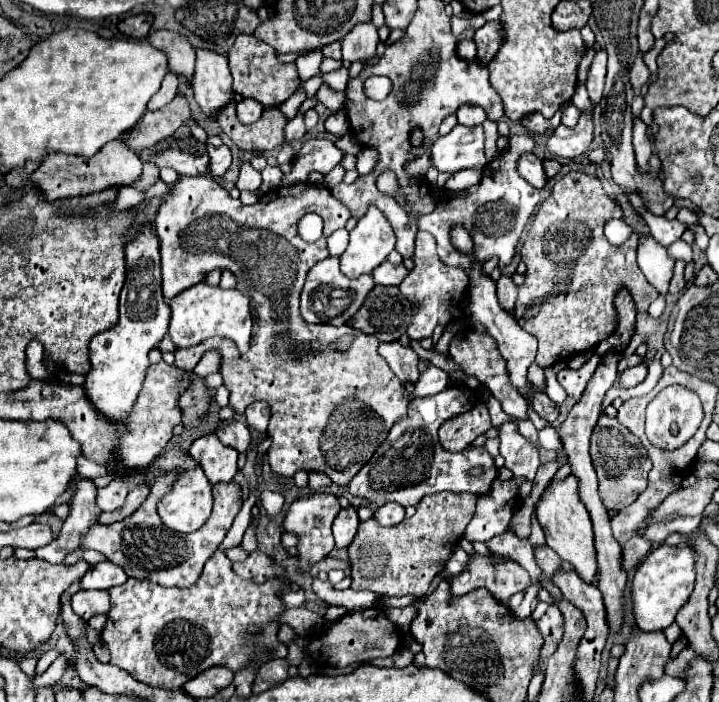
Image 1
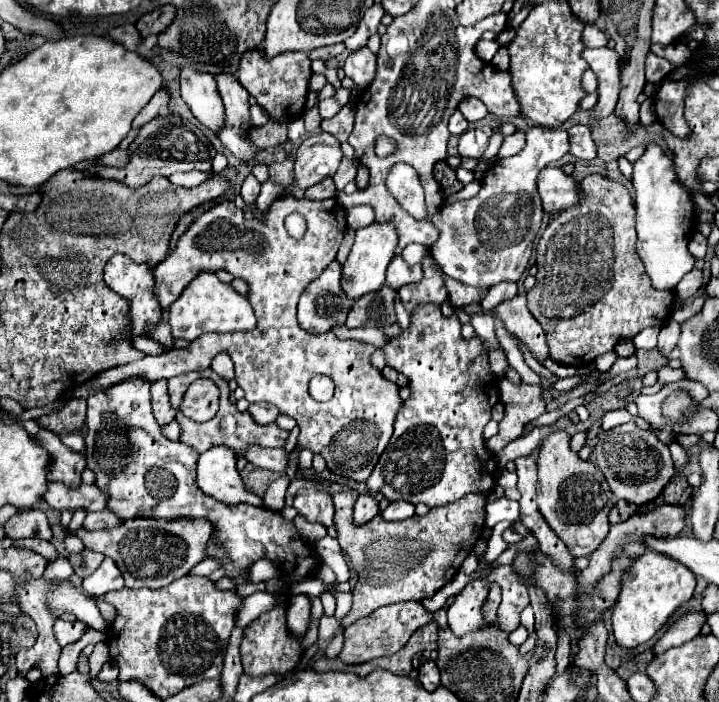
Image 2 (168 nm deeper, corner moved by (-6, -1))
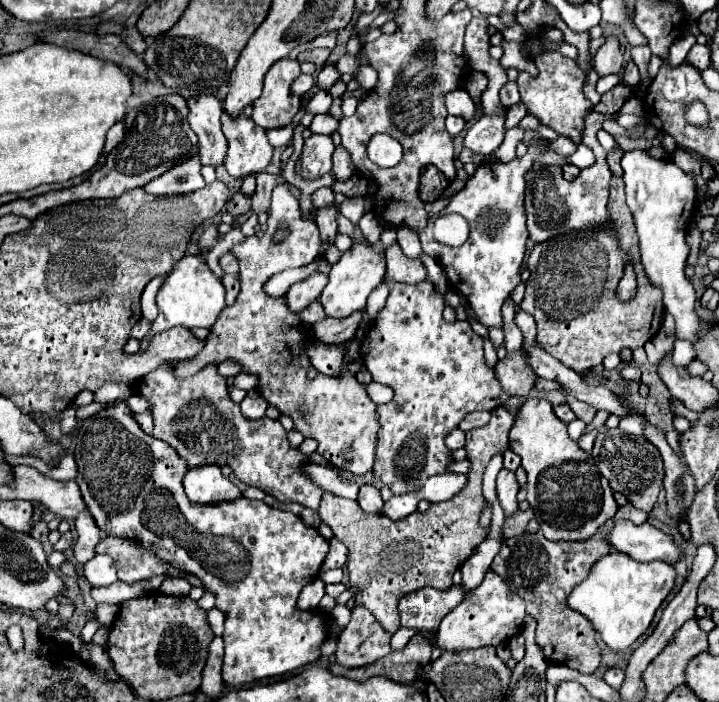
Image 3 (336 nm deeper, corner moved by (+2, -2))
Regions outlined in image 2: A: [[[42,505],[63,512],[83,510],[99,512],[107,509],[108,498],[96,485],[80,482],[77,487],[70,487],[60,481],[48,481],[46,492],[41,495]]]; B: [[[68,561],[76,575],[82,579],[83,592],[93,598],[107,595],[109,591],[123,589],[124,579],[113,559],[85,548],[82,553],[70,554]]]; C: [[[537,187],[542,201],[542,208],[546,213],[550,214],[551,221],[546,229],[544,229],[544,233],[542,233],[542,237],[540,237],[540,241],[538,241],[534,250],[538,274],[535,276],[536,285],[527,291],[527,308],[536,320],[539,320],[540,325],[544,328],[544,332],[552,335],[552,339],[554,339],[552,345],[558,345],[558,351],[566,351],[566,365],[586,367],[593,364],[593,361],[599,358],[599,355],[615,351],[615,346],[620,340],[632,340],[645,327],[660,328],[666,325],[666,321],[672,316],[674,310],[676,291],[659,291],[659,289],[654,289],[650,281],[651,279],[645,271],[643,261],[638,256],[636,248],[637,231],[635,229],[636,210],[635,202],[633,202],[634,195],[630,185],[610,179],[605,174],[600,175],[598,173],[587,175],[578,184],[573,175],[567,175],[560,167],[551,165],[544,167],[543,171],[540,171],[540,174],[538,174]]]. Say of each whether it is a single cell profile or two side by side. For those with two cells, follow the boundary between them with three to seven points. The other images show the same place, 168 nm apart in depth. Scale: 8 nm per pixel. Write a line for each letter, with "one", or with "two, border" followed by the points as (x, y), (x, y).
A: one
B: two, border (105, 557), (95, 569), (83, 579)
C: two, border (579, 183), (582, 194), (576, 204), (551, 216)

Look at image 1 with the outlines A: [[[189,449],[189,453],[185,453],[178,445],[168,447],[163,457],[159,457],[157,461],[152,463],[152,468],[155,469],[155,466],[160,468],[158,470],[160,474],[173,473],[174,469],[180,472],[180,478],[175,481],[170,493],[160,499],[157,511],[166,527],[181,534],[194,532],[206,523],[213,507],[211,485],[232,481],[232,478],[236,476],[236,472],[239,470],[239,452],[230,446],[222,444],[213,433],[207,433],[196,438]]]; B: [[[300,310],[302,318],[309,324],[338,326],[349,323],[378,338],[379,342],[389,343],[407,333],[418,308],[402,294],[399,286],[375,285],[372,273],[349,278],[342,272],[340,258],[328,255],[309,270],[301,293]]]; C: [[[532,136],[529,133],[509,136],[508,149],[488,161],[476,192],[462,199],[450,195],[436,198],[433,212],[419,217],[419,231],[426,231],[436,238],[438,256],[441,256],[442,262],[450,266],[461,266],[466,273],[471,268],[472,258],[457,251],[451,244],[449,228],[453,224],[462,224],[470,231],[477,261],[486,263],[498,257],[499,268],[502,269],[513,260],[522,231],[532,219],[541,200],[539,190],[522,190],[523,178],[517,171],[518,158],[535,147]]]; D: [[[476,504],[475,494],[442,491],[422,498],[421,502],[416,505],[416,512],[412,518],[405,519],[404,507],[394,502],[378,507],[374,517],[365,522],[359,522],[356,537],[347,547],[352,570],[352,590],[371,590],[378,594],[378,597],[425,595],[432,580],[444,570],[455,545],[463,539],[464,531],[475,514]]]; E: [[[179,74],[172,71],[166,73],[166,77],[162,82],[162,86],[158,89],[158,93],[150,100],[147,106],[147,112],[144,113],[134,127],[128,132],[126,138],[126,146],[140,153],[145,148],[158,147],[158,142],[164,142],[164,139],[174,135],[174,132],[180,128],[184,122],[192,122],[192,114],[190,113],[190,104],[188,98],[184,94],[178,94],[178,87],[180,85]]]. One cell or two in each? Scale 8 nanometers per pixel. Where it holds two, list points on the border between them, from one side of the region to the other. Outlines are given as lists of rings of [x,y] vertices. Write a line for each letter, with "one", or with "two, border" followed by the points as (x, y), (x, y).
A: two, border (188, 454), (198, 463), (210, 485)
B: two, border (375, 285), (349, 319), (349, 322)
C: one
D: two, border (373, 518), (385, 526), (395, 525), (404, 518)
E: two, border (176, 92), (168, 103), (157, 109), (147, 110)

